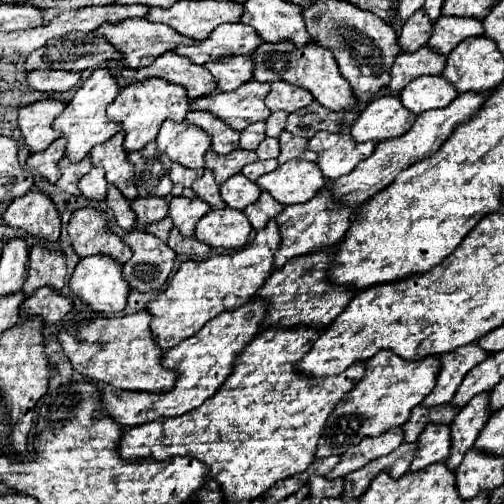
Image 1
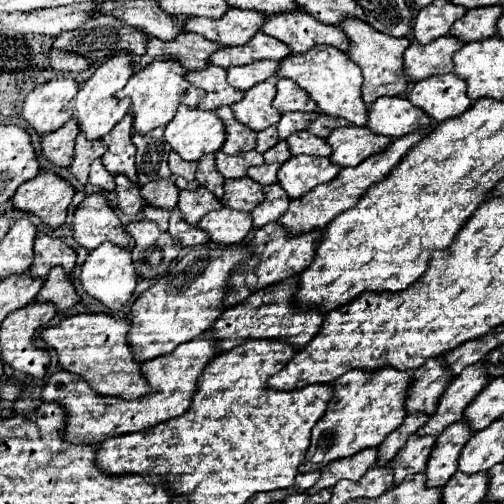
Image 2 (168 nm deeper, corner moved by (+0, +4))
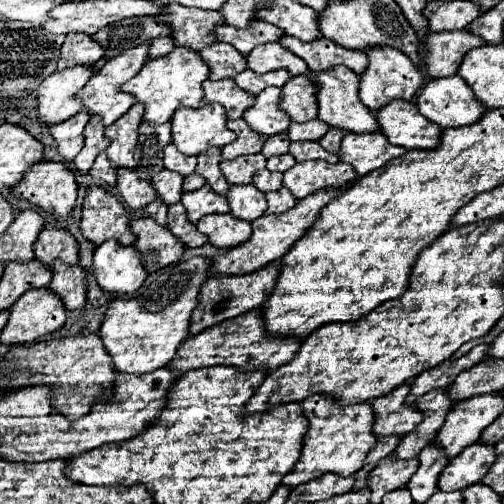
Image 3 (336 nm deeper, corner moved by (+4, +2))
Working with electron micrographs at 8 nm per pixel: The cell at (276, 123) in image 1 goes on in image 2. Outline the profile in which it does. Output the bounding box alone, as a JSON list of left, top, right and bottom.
[278,112,314,140]

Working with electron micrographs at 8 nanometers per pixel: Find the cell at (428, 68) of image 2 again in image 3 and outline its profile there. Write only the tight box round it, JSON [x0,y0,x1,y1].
[422,30,486,78]

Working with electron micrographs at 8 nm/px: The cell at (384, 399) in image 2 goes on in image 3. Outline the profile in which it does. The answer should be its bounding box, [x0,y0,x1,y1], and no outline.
[282,394,376,486]

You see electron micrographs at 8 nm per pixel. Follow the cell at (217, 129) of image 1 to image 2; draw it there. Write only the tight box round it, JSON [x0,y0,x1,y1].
[216,106,256,154]

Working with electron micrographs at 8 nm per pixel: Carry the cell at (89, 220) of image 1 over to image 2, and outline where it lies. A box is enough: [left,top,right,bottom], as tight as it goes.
[74,194,134,250]

